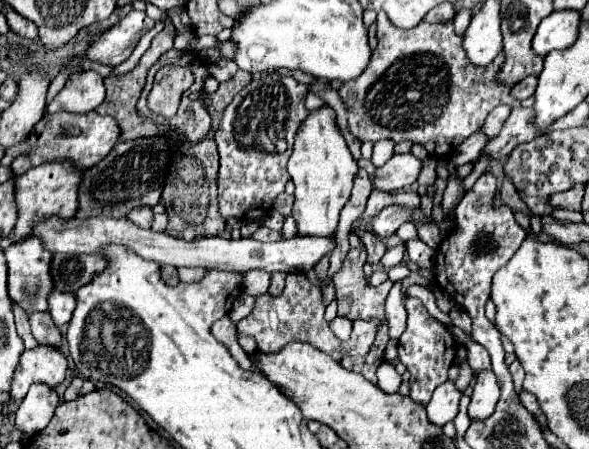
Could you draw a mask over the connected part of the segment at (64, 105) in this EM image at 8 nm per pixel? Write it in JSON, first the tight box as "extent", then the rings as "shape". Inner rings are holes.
{"extent":[47,70,105,114],"shape":[[[85,70],[79,74],[73,74],[63,90],[47,104],[47,112],[75,112],[75,114],[87,114],[95,110],[105,100],[105,86],[103,76],[95,70]]]}

